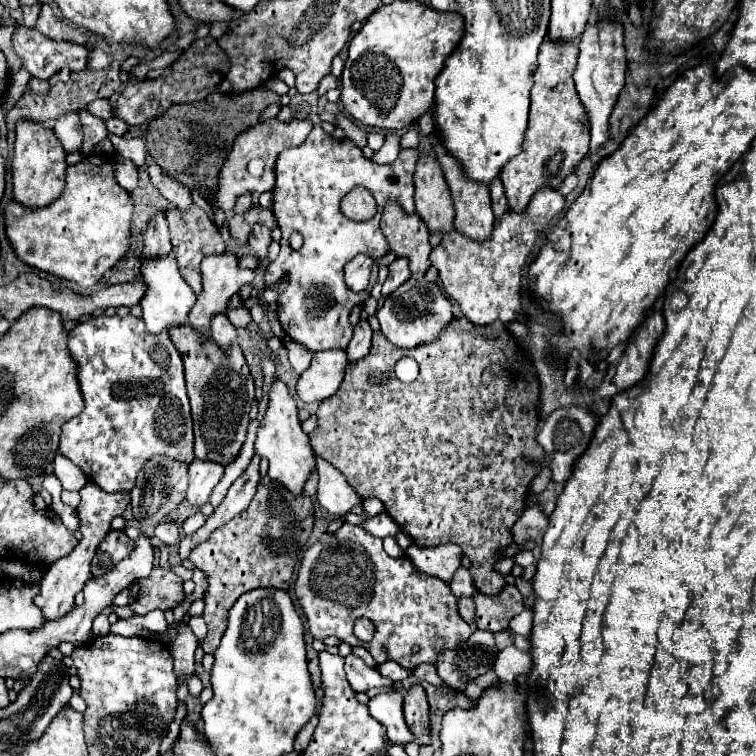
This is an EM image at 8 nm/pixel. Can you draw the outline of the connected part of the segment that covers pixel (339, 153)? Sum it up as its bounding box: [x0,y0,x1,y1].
[263,124,419,352]

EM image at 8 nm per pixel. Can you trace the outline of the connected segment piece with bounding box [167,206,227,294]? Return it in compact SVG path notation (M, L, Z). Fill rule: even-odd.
M191 206L191 208L167 208L167 222L169 222L169 230L171 230L171 244L173 244L173 252L177 256L179 262L179 270L183 280L191 286L191 290L195 294L201 292L201 274L199 274L199 264L205 256L211 256L215 252L223 252L225 240L221 238L219 230L213 226L213 222L209 220L207 212L199 206Z

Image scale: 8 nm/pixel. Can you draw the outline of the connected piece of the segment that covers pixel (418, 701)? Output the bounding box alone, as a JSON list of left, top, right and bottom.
[403,684,429,744]

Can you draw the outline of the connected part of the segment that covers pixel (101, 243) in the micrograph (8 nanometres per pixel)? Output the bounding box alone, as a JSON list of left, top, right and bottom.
[5,156,133,288]

